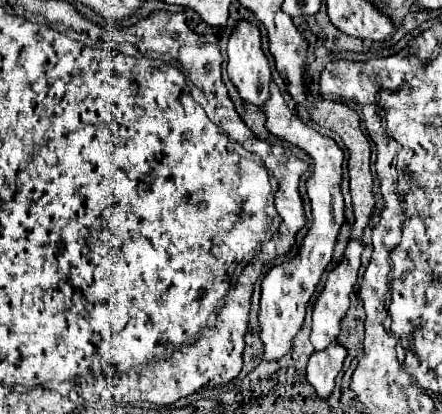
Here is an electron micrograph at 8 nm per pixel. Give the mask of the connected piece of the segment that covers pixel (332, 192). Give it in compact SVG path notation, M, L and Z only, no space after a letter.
M274 81L270 83L270 99L264 105L264 113L266 113L266 129L272 135L276 135L284 141L290 141L296 147L300 147L302 151L306 151L314 165L312 175L306 179L306 191L308 191L310 205L312 205L312 225L300 245L298 255L282 265L272 267L262 281L262 299L260 299L260 315L258 315L260 327L262 327L260 339L264 345L264 359L272 361L272 359L280 359L290 353L290 343L302 327L302 321L306 315L306 305L308 305L324 269L328 267L328 263L332 259L336 235L344 223L344 199L342 199L342 191L340 191L344 153L332 137L320 135L316 129L304 125L300 121L300 117L294 115L286 107L286 101Z

